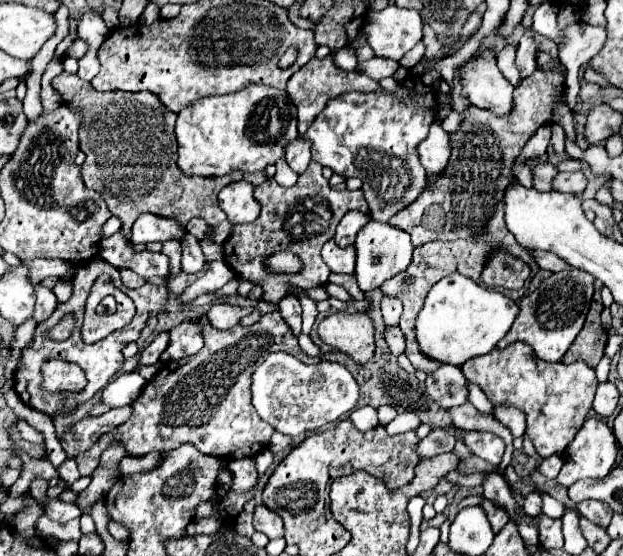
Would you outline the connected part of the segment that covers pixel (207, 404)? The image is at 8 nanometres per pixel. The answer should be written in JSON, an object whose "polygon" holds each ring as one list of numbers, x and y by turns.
{"polygon":[[278,310,260,316,252,326,236,324,224,332,212,328,208,320,202,318,202,338,204,348,198,354,162,364,160,372,156,372,132,402,132,416,128,422,102,436,102,440,98,440,88,452,82,452,82,456,76,456,80,476,92,476,102,452,116,442,124,446,128,456,144,456,154,450,170,452,188,442,202,454,226,460,256,456,268,446,274,428,260,420,254,406,250,406,250,376,254,368,270,352,278,350,288,352,306,364,318,364,320,358,312,358,300,350,298,338]]}

